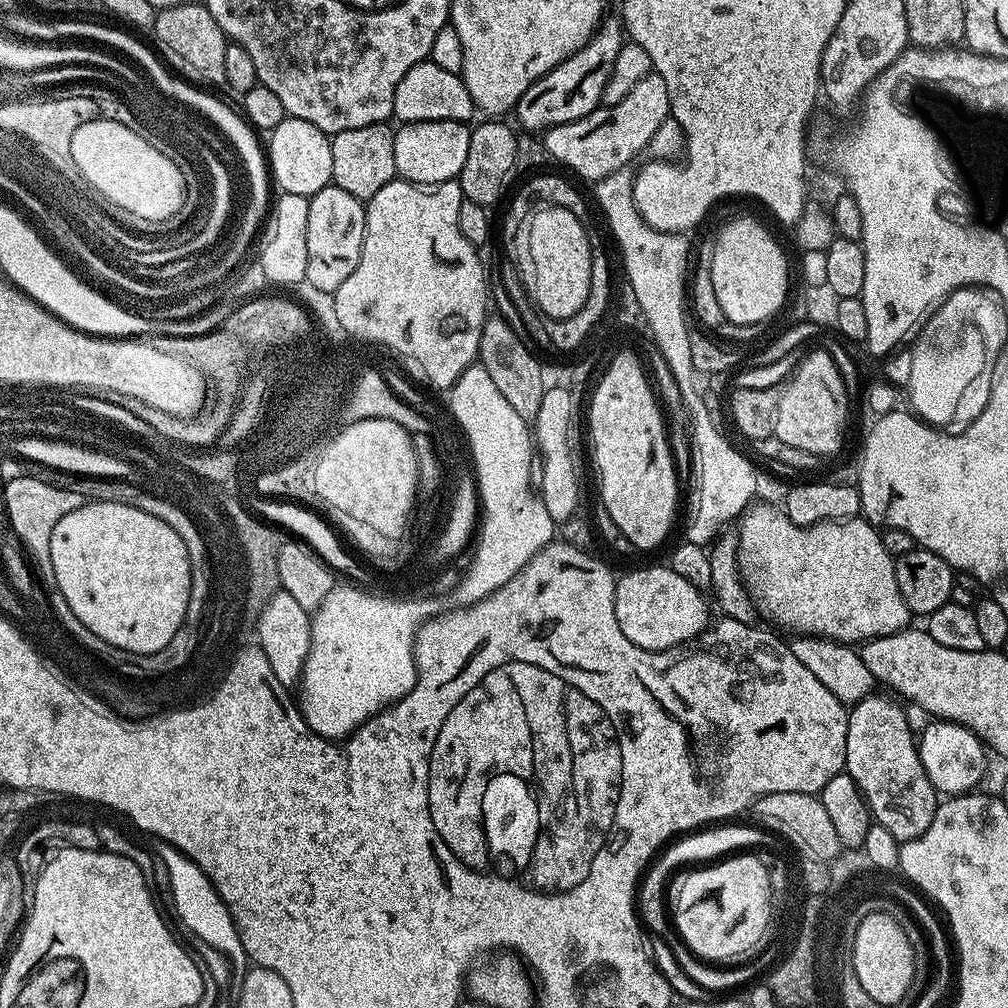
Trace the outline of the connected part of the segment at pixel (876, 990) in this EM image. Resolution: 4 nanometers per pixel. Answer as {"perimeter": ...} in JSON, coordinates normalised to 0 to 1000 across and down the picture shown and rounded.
{"perimeter":[[[879,906],[861,907],[851,919],[846,931],[845,952],[847,966],[863,990],[878,998],[889,996],[905,980],[909,968],[909,945],[891,915]]]}

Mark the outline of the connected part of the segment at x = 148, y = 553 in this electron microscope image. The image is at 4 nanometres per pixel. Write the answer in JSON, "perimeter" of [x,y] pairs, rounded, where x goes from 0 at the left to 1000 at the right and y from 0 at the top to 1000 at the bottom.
{"perimeter":[[[95,500],[95,504],[83,504],[83,508],[71,508],[60,524],[56,524],[56,532],[52,533],[52,556],[56,556],[56,571],[60,571],[60,581],[63,587],[60,592],[65,595],[73,613],[85,621],[86,626],[91,626],[98,635],[111,643],[118,643],[123,647],[131,647],[133,650],[151,650],[160,646],[177,629],[177,625],[183,619],[186,612],[186,601],[189,591],[189,558],[187,556],[185,542],[181,535],[173,528],[165,518],[159,517],[152,510],[143,506],[131,508],[131,504],[115,504],[115,500]]]}

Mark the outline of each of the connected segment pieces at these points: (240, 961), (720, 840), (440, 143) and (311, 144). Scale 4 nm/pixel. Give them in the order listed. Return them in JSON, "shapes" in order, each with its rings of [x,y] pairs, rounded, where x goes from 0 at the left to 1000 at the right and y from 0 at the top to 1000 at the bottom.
{"shapes":[[[[156,834],[154,839],[154,848],[160,860],[162,857],[165,863],[171,895],[180,915],[193,927],[194,932],[210,938],[226,950],[233,963],[243,963],[246,958],[243,940],[239,937],[239,932],[236,931],[235,921],[232,919],[227,901],[220,895],[210,874],[195,854],[189,853],[174,838]]],[[[714,817],[704,819],[676,830],[668,834],[640,864],[632,884],[632,904],[636,916],[651,925],[655,921],[655,909],[649,904],[649,893],[658,891],[664,871],[670,866],[677,857],[698,857],[706,855],[720,848],[740,843],[742,839],[756,839],[765,835],[764,828],[744,819],[724,819],[725,817]]],[[[416,119],[410,123],[401,121],[392,128],[391,165],[396,178],[406,179],[408,183],[432,185],[455,176],[458,161],[462,161],[462,149],[466,149],[468,127],[459,119]]],[[[286,115],[276,126],[270,128],[268,138],[270,140],[264,148],[264,159],[268,164],[269,178],[279,191],[287,190],[308,196],[329,182],[331,157],[326,132],[315,129],[315,125],[298,119],[295,115]]]]}

